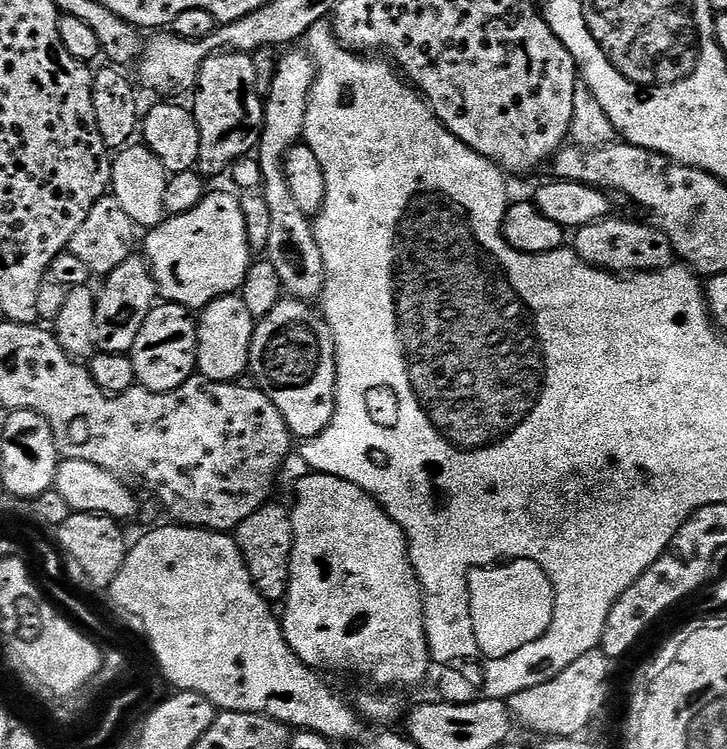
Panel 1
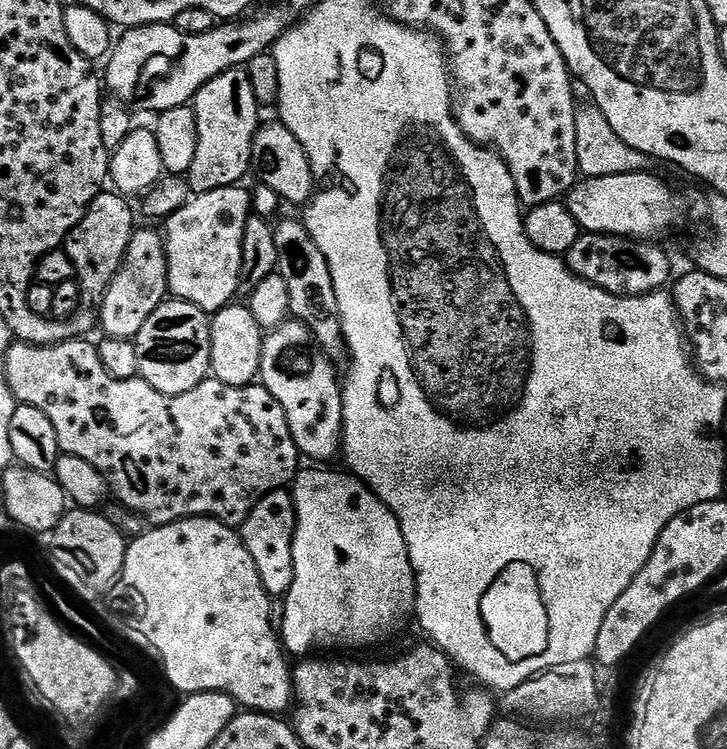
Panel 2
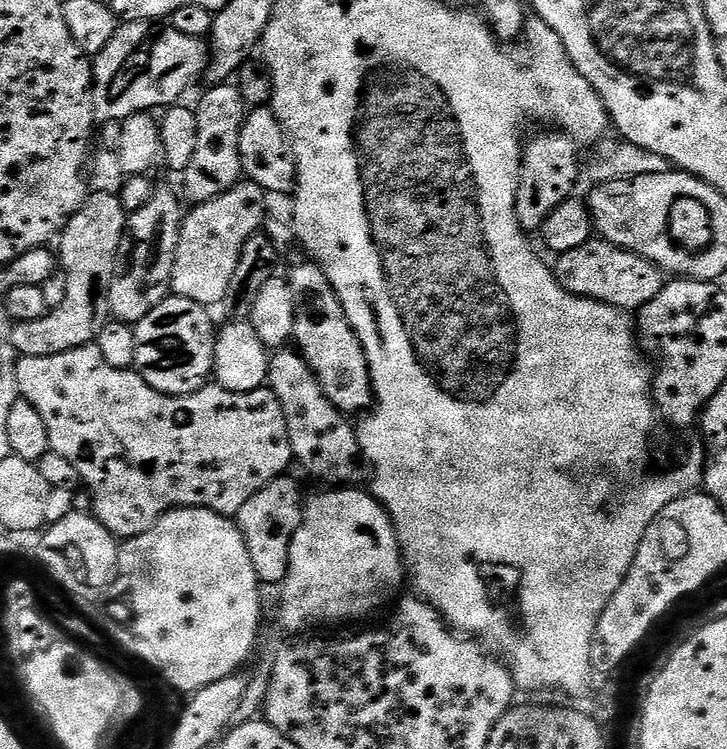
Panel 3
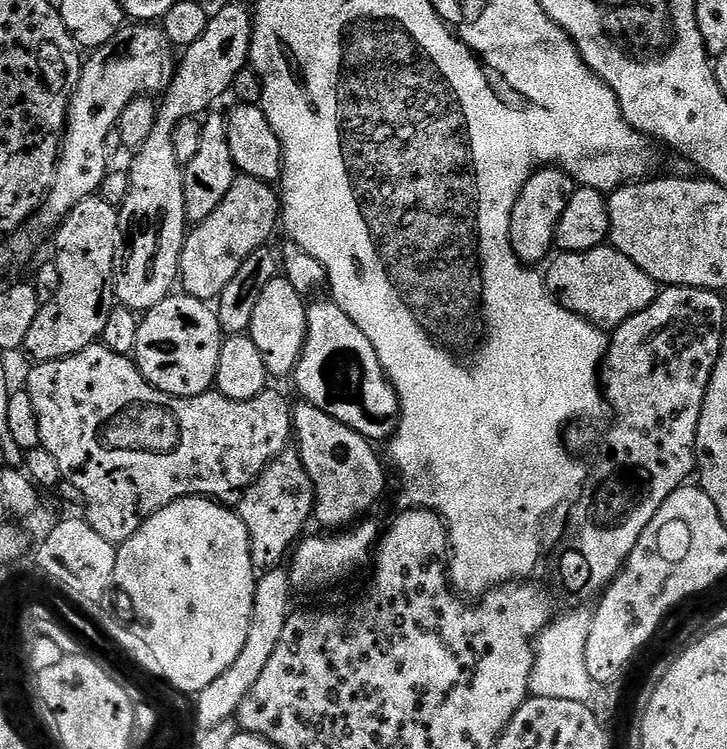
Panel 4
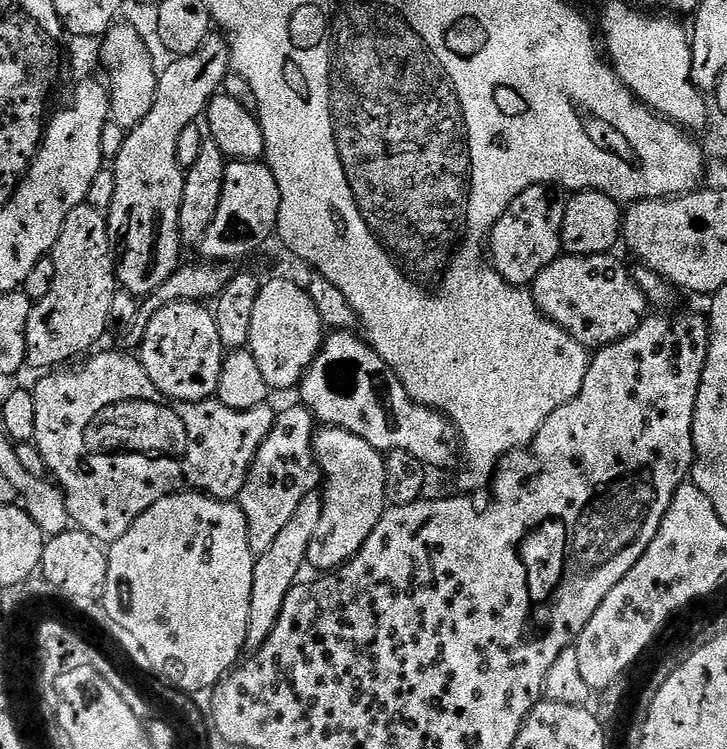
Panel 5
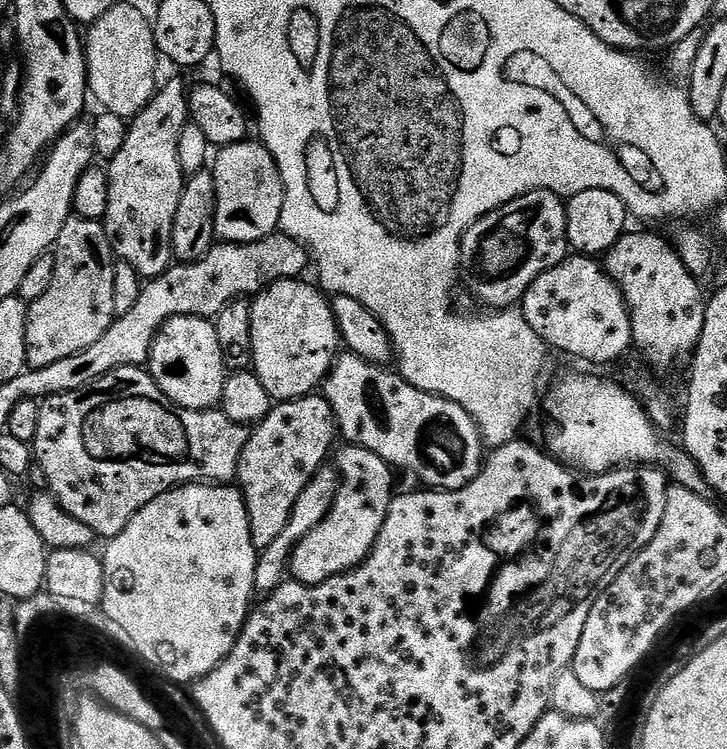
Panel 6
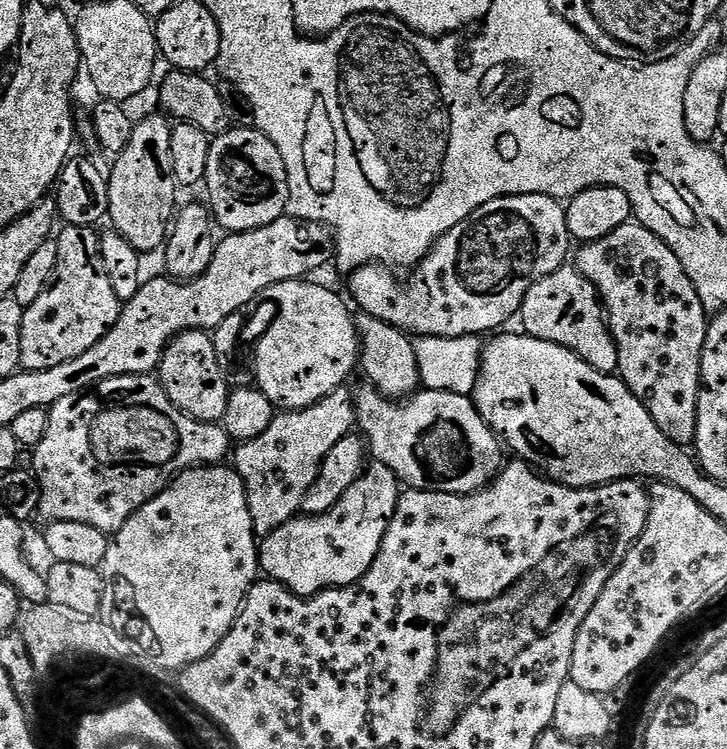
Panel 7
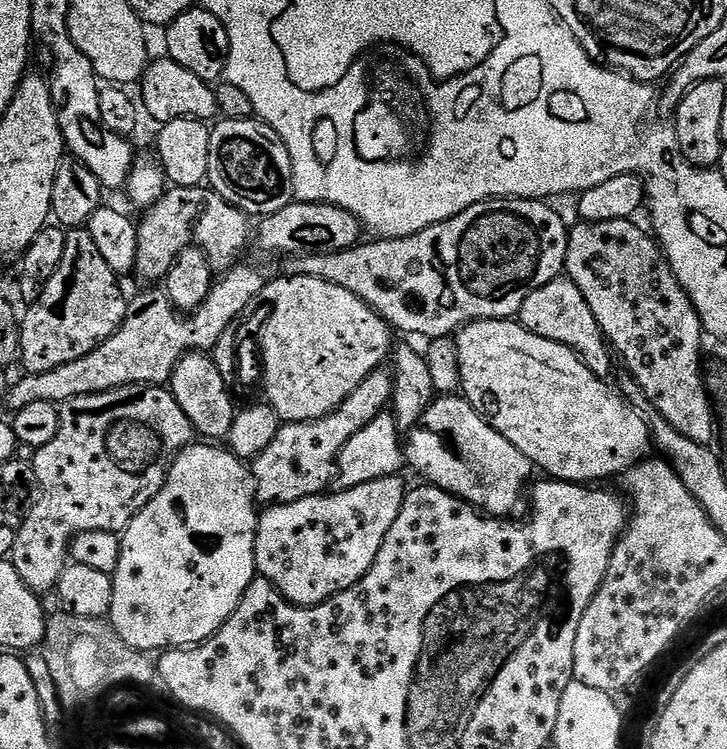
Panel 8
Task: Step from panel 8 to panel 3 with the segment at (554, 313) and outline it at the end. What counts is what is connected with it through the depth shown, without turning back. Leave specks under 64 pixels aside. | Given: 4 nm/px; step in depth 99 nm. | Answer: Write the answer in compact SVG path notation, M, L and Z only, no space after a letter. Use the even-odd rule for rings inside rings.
M599 238L586 241L582 246L578 246L578 250L566 250L565 252L559 253L555 257L555 260L554 271L556 280L567 292L575 296L581 296L587 300L597 300L603 304L621 308L623 312L629 314L635 313L642 306L646 306L646 302L654 299L666 283L665 273L661 272L658 266L654 266L646 258L642 258L638 254L622 250L618 246L608 244L605 240Z

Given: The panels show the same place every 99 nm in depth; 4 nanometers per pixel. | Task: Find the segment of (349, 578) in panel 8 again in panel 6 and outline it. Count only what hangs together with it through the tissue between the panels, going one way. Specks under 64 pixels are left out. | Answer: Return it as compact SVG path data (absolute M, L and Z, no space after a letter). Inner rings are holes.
M345 443L343 447L340 453L335 453L334 464L340 473L340 488L332 508L324 521L314 526L314 530L297 543L292 552L290 576L301 584L321 584L358 567L372 554L374 542L392 509L392 465L357 444Z

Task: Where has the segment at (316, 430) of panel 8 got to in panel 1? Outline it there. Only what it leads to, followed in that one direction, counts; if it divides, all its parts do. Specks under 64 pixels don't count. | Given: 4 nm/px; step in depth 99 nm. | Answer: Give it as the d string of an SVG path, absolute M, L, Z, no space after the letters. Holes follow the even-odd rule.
M275 502L263 504L258 510L254 510L254 514L250 514L250 518L246 518L246 522L234 529L234 539L240 547L240 553L250 570L258 594L262 594L262 598L269 602L285 599L288 595L294 546L291 511Z

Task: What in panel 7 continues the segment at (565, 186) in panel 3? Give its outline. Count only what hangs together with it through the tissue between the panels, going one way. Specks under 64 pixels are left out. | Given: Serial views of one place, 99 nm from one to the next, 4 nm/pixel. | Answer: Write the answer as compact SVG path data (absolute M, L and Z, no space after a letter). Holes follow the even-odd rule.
M503 196L486 202L486 206L474 210L470 218L458 222L437 240L405 284L389 265L373 262L351 273L348 288L361 313L380 318L408 334L483 337L484 332L492 334L503 329L503 324L519 313L534 282L565 267L568 244L566 208L557 197Z

